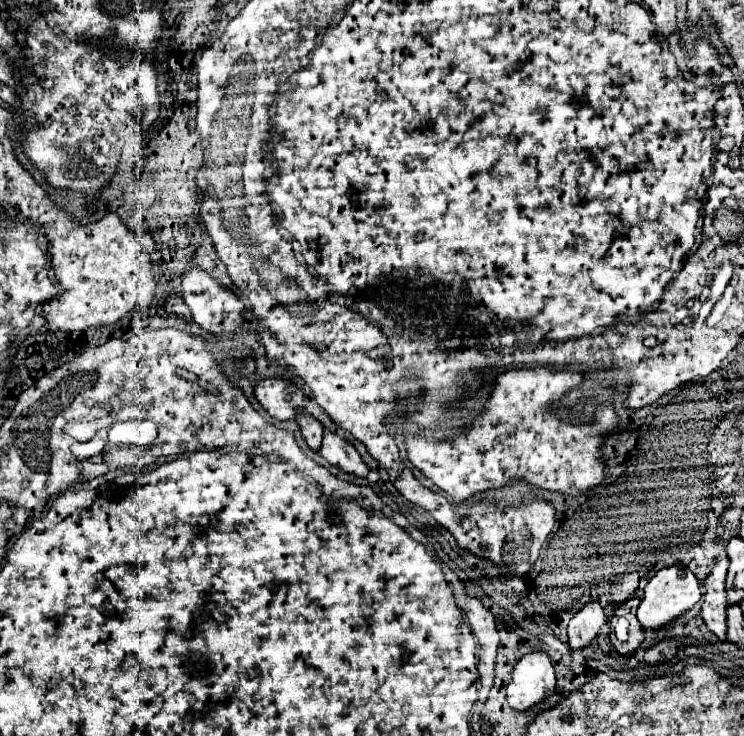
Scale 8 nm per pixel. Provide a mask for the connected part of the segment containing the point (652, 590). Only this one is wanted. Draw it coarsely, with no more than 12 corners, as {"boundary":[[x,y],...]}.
{"boundary":[[680,564],[648,580],[638,606],[642,628],[656,630],[690,610],[700,582]]}

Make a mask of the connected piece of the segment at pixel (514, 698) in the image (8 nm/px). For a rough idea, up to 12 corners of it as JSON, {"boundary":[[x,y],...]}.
{"boundary":[[534,650],[516,660],[508,704],[528,710],[556,688],[550,656]]}

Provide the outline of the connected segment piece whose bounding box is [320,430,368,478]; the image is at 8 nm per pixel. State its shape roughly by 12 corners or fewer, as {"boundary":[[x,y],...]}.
{"boundary":[[324,430],[320,454],[344,472],[366,476],[352,442]]}

